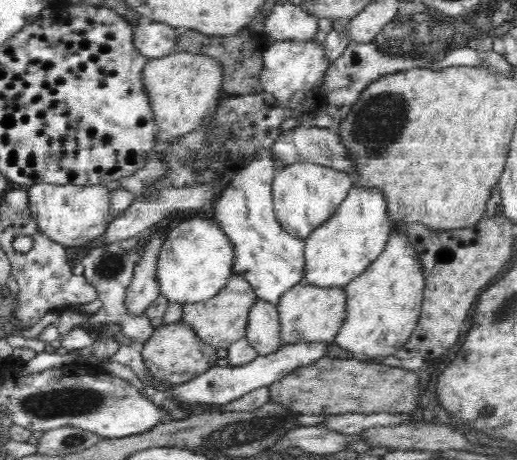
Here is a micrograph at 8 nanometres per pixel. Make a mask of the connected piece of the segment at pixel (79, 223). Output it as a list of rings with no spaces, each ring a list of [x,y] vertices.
[[[39,183],[28,190],[28,195],[30,210],[39,223],[39,229],[70,250],[84,242],[101,238],[116,220],[111,209],[111,191],[102,184]]]

